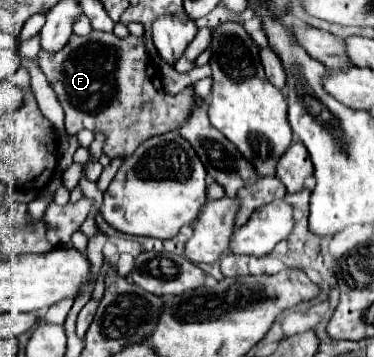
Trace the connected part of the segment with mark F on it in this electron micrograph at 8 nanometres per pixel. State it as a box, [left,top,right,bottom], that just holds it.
[36,31,192,157]

